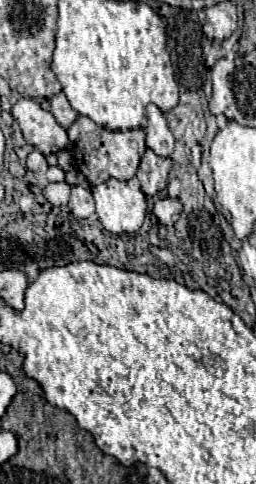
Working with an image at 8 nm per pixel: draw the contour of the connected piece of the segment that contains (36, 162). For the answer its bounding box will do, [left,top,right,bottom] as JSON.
[26,150,48,172]

